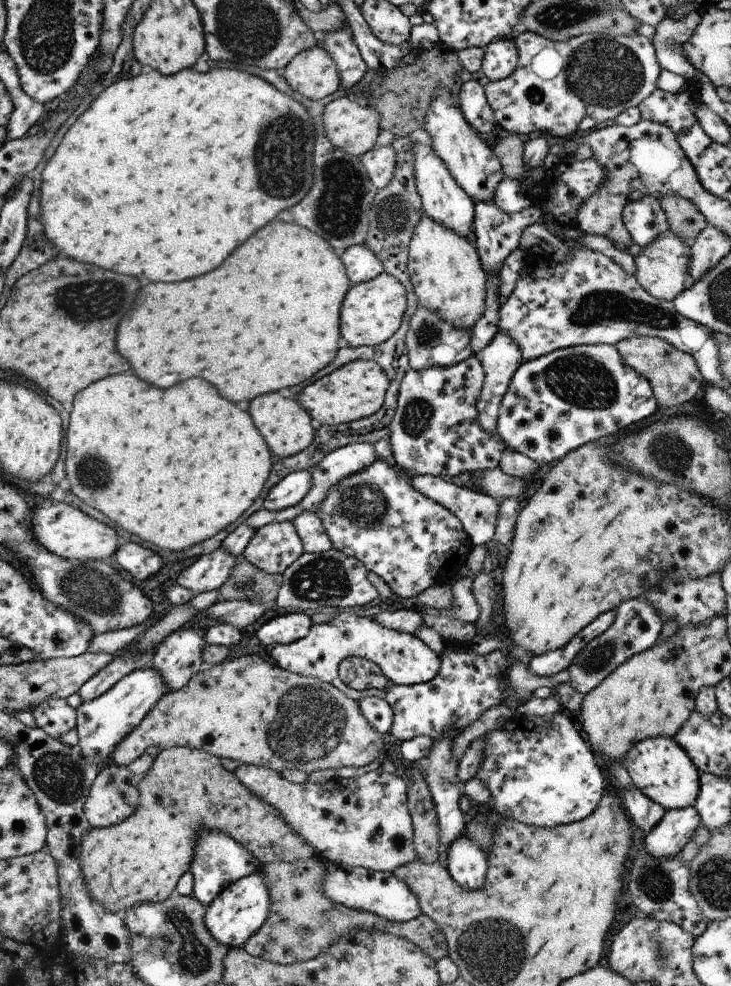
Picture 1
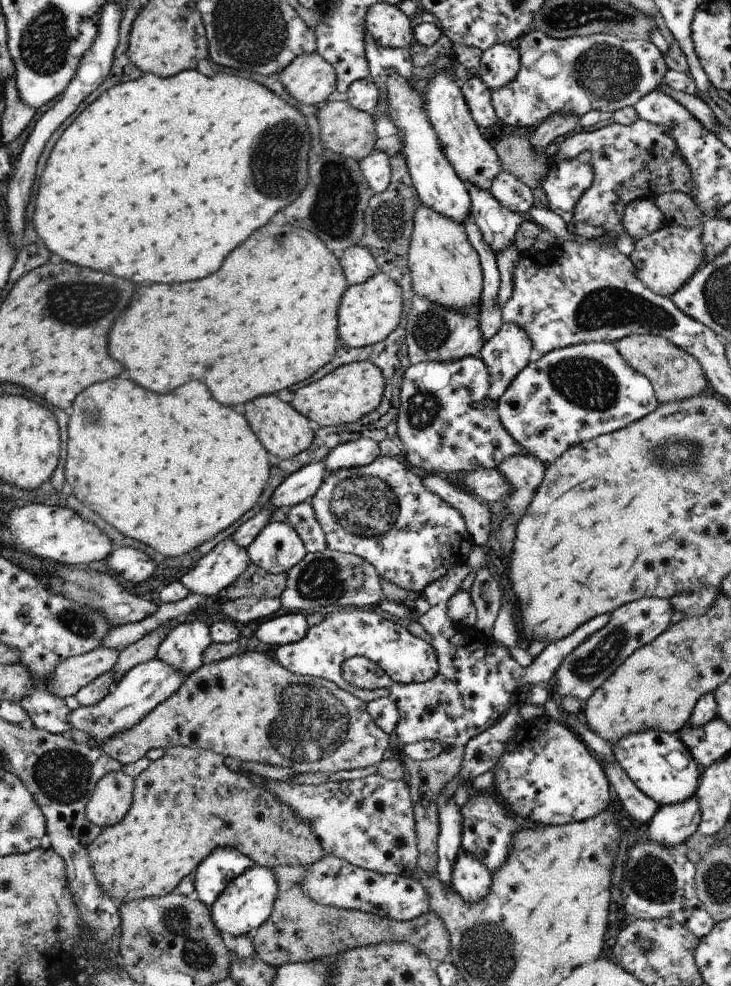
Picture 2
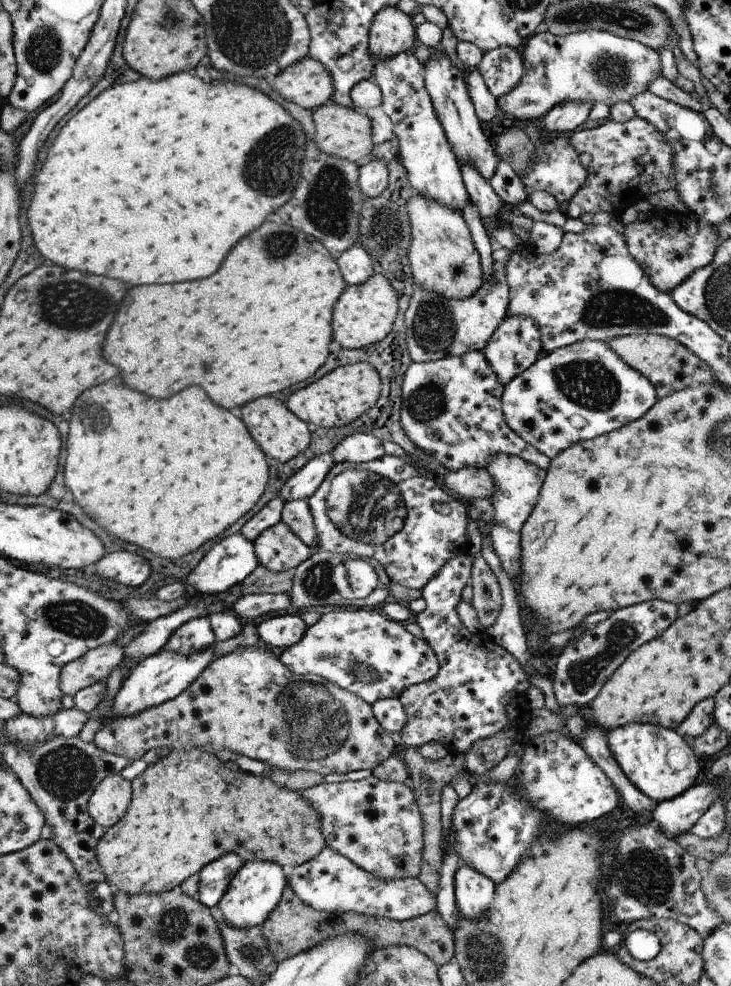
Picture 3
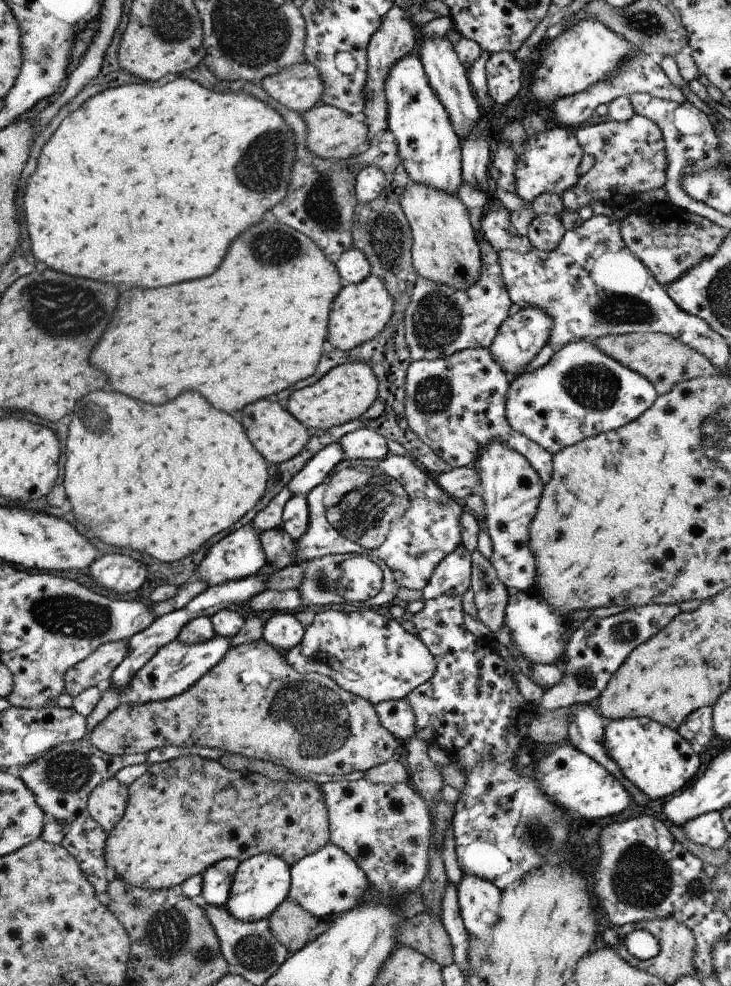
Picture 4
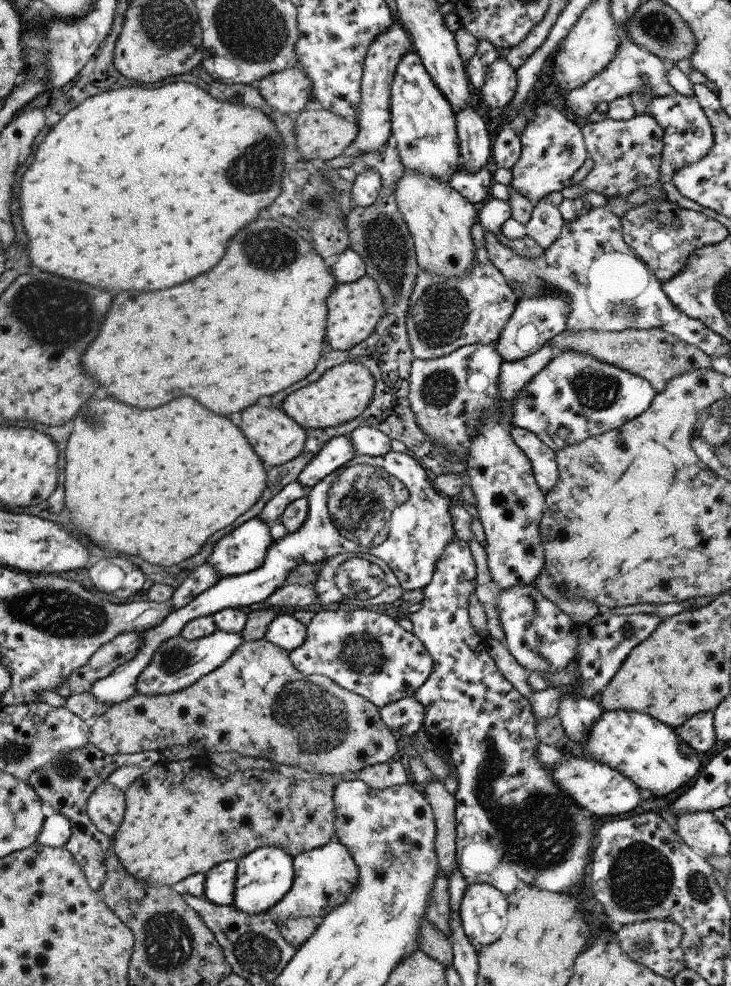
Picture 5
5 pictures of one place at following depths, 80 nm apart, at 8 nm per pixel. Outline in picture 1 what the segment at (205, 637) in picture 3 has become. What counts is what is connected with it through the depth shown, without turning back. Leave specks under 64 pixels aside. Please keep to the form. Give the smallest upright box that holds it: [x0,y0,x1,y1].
[151,627,206,693]

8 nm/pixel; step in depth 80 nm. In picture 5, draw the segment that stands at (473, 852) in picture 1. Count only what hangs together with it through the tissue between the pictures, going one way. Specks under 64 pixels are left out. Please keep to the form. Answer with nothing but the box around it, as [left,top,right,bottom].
[459,883,507,951]

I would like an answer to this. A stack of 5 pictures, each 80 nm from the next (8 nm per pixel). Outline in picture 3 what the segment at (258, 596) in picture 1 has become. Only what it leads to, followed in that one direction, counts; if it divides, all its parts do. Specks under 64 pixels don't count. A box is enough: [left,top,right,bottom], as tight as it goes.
[239,566,294,595]

